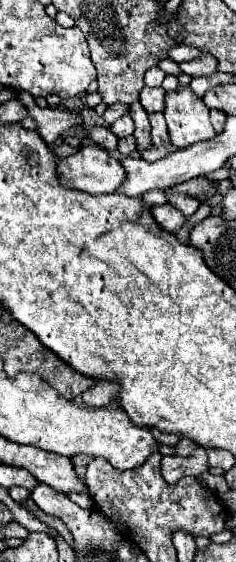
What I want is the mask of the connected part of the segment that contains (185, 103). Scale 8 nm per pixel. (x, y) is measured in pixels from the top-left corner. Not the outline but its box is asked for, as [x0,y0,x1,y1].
[164,86,216,150]

